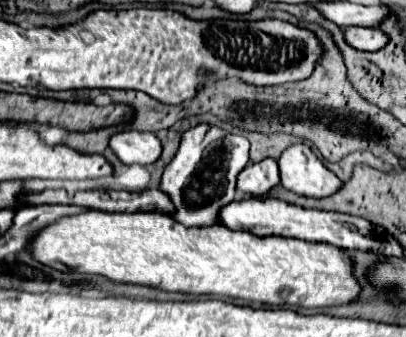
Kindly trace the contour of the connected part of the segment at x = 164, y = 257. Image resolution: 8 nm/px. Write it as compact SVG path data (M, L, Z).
M89 210L77 216L65 216L55 224L43 228L35 240L29 244L33 256L55 270L63 272L83 272L83 274L101 274L115 282L133 282L163 288L169 292L185 294L215 294L241 298L249 302L269 304L269 306L303 306L303 308L323 308L359 302L361 284L353 276L353 260L347 252L315 244L299 238L283 236L255 236L243 230L231 230L227 226L211 228L187 228L175 222L167 214L159 212L135 212L135 214L109 214Z

